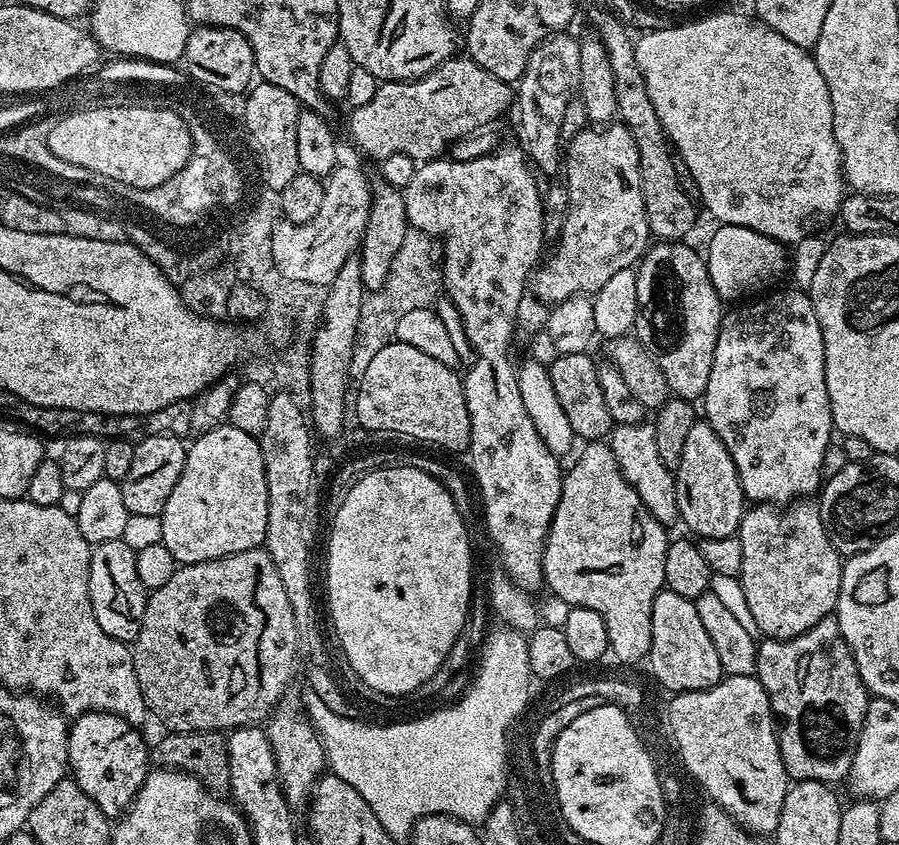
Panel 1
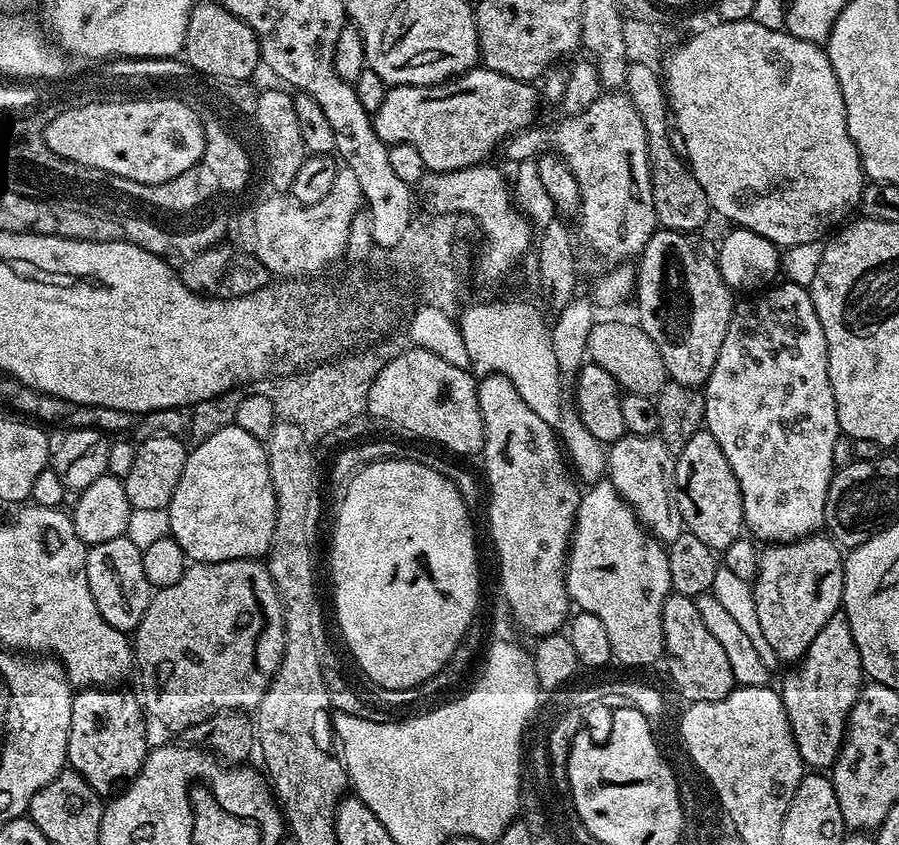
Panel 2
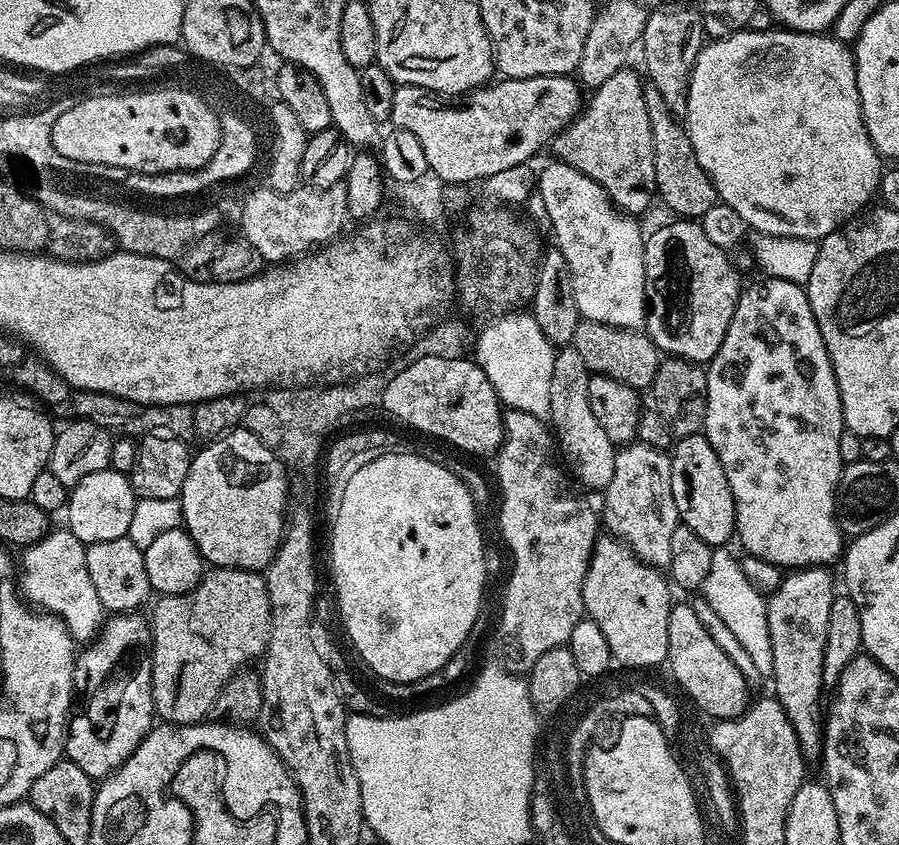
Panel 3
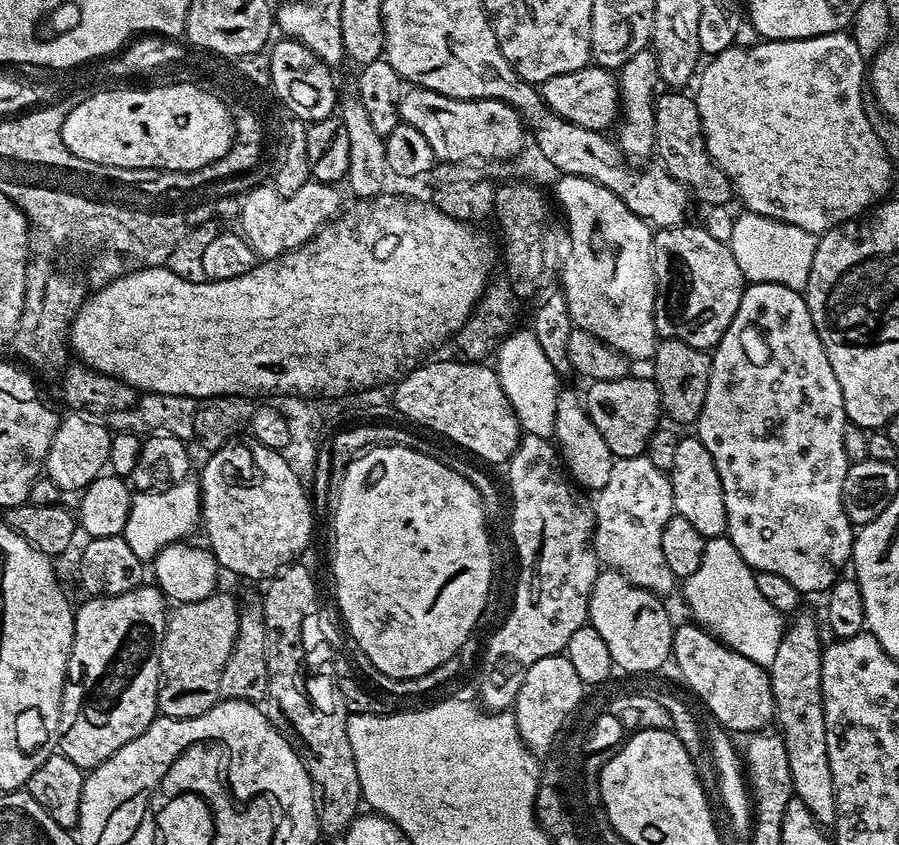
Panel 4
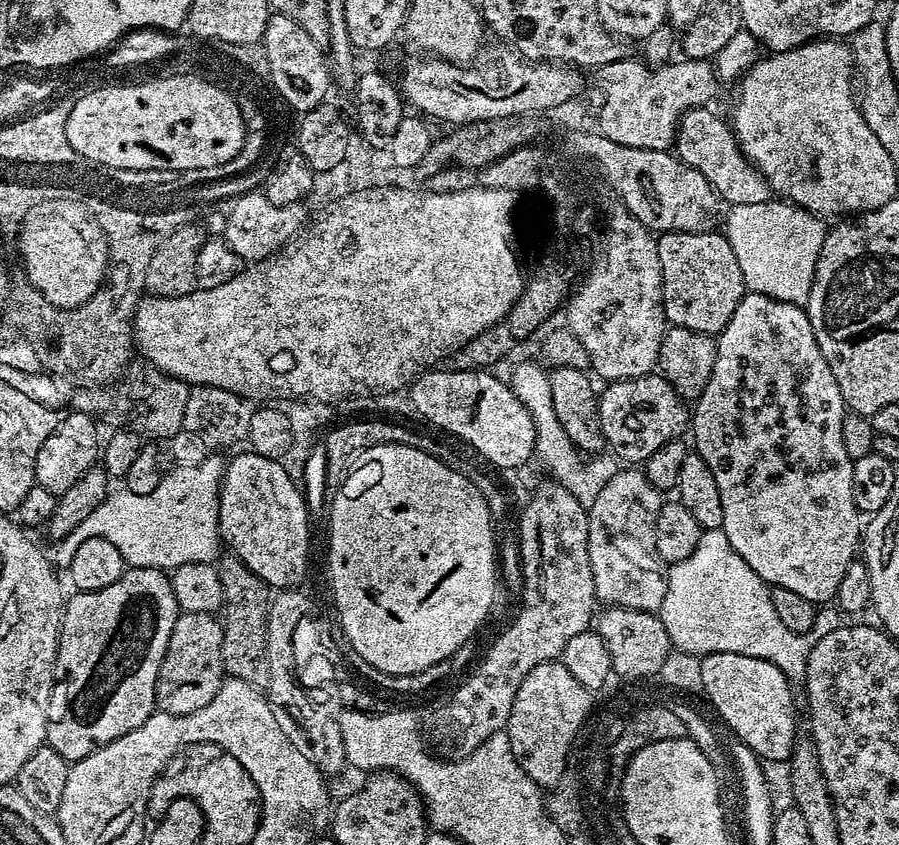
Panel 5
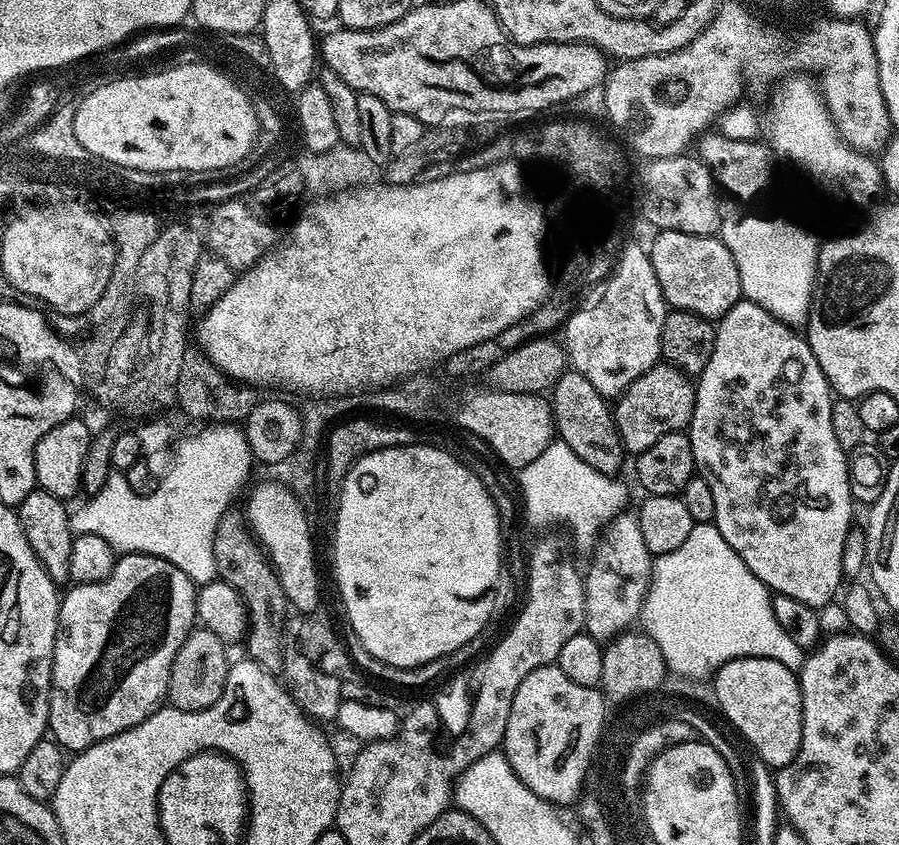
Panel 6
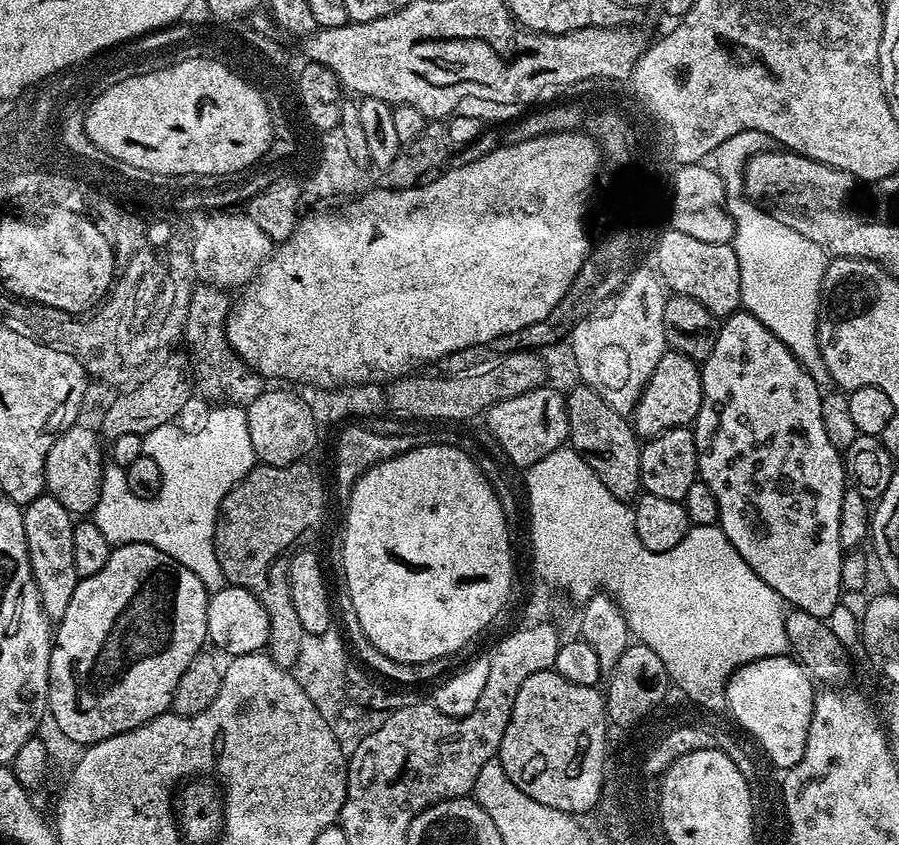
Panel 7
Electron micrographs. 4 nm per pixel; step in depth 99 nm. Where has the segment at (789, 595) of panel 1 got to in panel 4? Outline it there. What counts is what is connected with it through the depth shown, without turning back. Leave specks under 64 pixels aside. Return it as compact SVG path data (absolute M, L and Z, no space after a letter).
M812 616L791 617L784 637L780 643L778 654L770 666L772 677L772 693L776 702L775 719L780 720L779 735L784 738L786 746L786 762L790 762L790 778L795 799L806 802L806 810L814 814L814 818L822 826L836 823L836 791L834 778L830 774L830 754L826 754L826 718L822 706L822 643L820 644L820 628Z

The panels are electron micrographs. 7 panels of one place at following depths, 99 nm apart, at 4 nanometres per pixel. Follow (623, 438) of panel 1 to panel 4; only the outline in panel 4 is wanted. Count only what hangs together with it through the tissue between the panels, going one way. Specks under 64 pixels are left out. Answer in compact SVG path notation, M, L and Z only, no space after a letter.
M646 454L614 459L609 482L595 493L594 511L596 530L592 533L592 547L605 569L621 572L639 588L655 589L660 576L672 576L662 554L662 530L674 514L672 481L665 469L654 466Z

